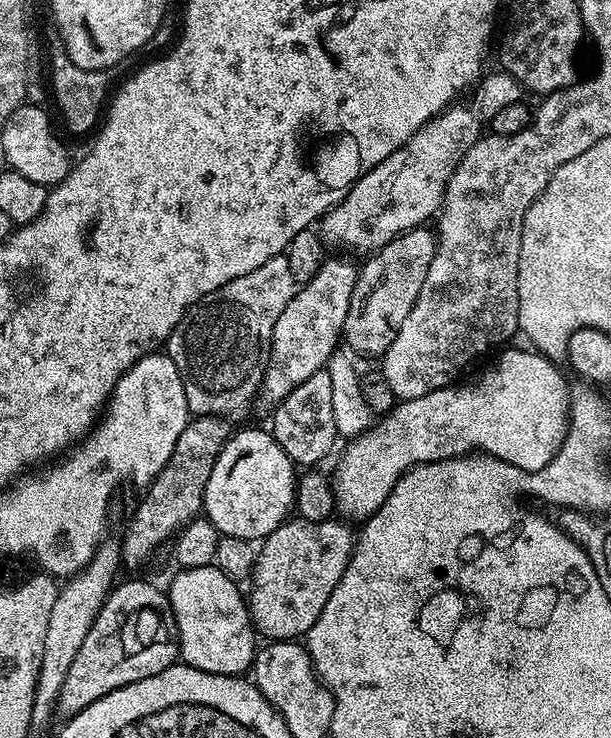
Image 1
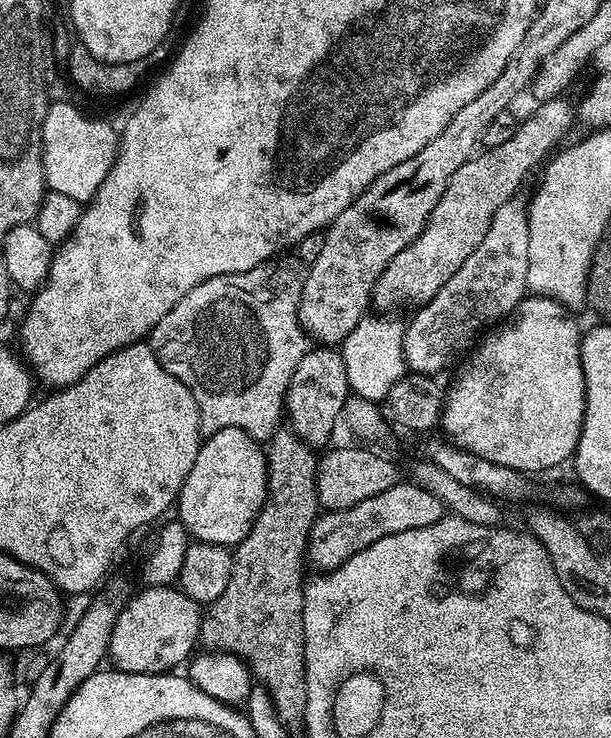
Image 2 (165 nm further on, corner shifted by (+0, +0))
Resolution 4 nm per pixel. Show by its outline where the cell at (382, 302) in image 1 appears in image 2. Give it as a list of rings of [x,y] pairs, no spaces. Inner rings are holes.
[[[557,98],[537,103],[535,105],[536,113],[525,124],[523,121],[517,127],[514,138],[510,138],[510,142],[502,142],[502,146],[494,146],[481,151],[462,166],[458,166],[458,170],[454,170],[454,178],[446,186],[446,194],[442,194],[442,198],[438,198],[438,206],[434,206],[422,234],[418,234],[418,238],[414,238],[414,242],[410,242],[410,246],[406,246],[406,250],[394,254],[394,258],[388,263],[386,270],[382,270],[372,291],[371,307],[377,313],[391,313],[393,311],[391,308],[396,308],[399,304],[423,306],[434,298],[434,294],[438,294],[438,290],[442,290],[442,286],[446,286],[446,282],[460,269],[462,262],[466,262],[466,258],[470,258],[470,254],[474,254],[478,242],[482,242],[482,238],[486,238],[486,230],[490,230],[490,222],[494,218],[494,214],[498,214],[501,206],[519,193],[516,191],[519,190],[524,176],[530,175],[536,167],[539,169],[553,155],[554,149],[557,147],[555,144],[571,130],[572,120],[574,124],[574,108],[573,105],[571,108],[565,100]]]

